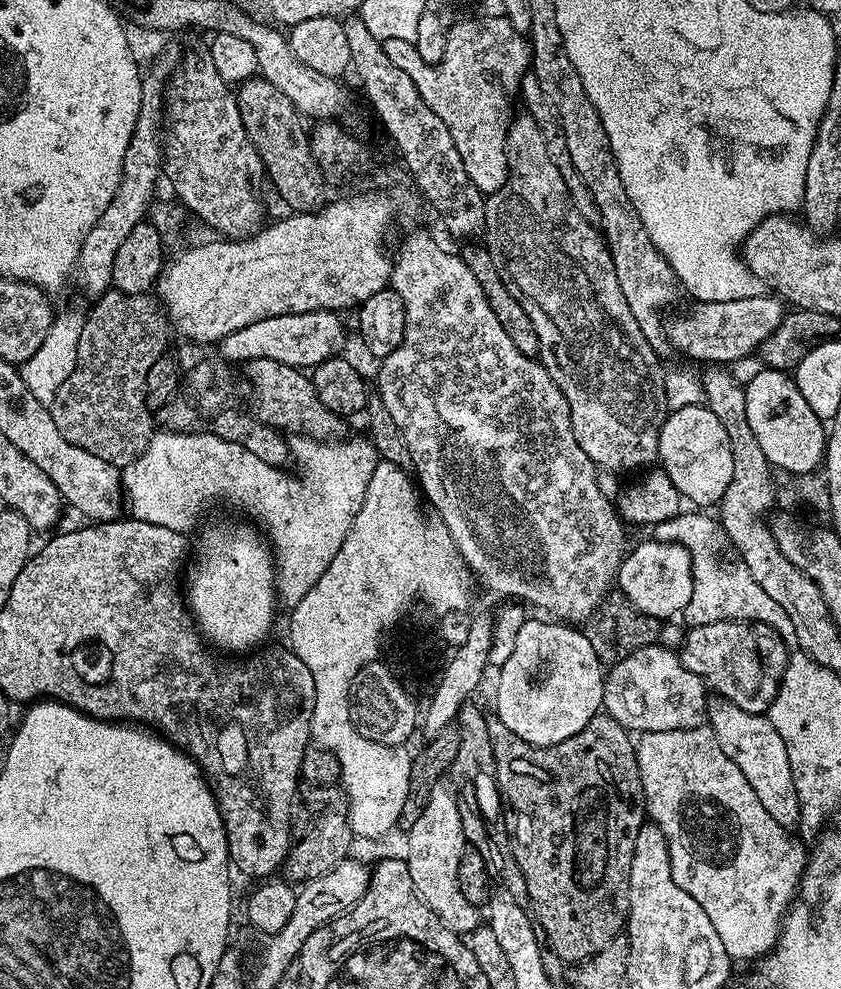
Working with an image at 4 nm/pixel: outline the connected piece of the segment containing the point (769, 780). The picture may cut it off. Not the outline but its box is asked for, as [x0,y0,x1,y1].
[706,698,800,828]

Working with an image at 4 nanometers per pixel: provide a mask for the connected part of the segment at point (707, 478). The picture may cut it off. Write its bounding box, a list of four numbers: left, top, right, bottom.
[658,404,734,505]

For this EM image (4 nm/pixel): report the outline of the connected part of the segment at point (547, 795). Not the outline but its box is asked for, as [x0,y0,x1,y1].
[488,714,646,964]

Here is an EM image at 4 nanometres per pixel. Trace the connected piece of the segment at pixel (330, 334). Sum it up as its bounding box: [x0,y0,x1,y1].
[218,311,344,370]

